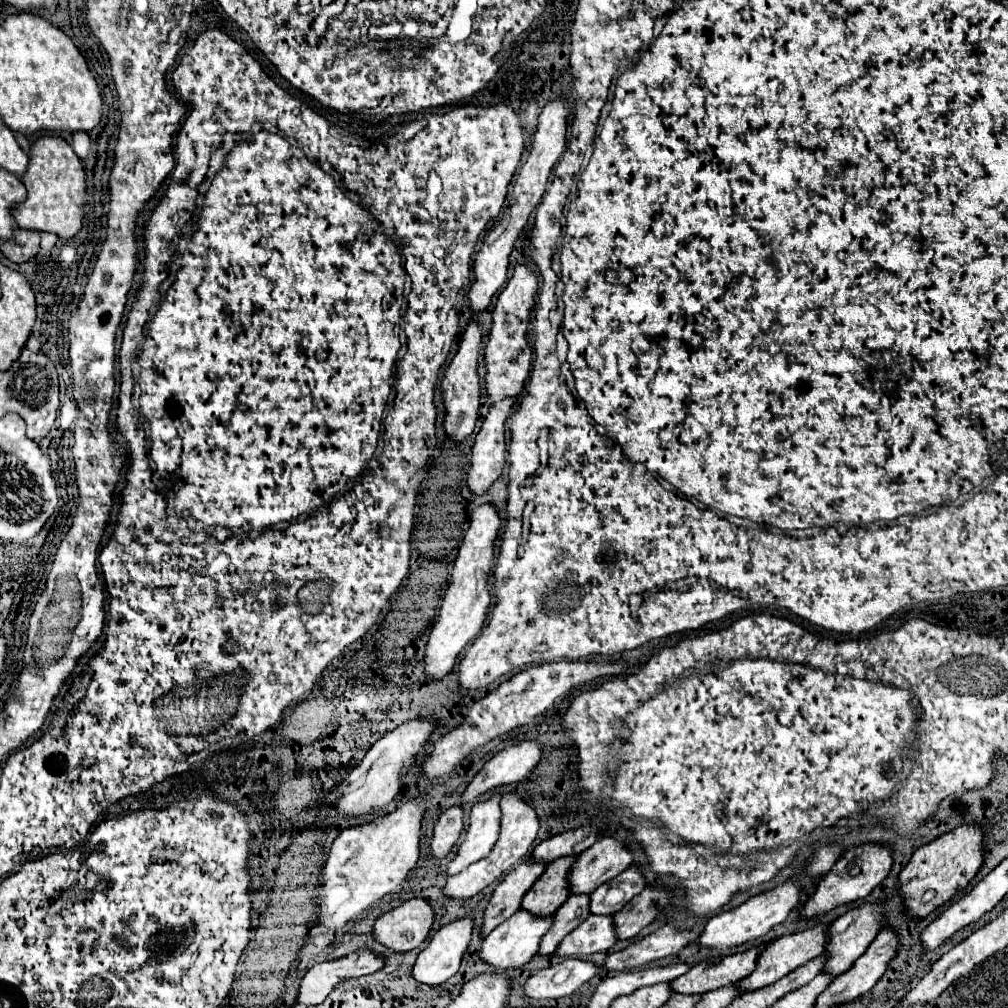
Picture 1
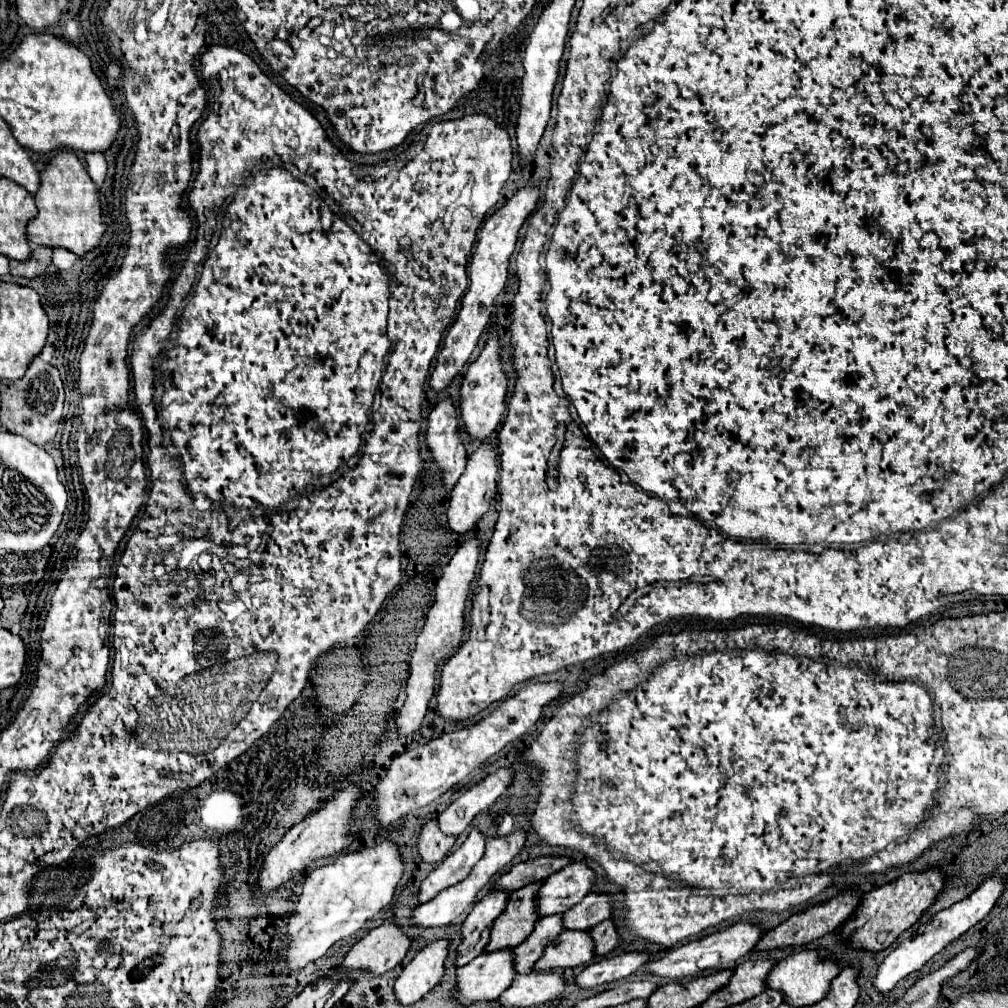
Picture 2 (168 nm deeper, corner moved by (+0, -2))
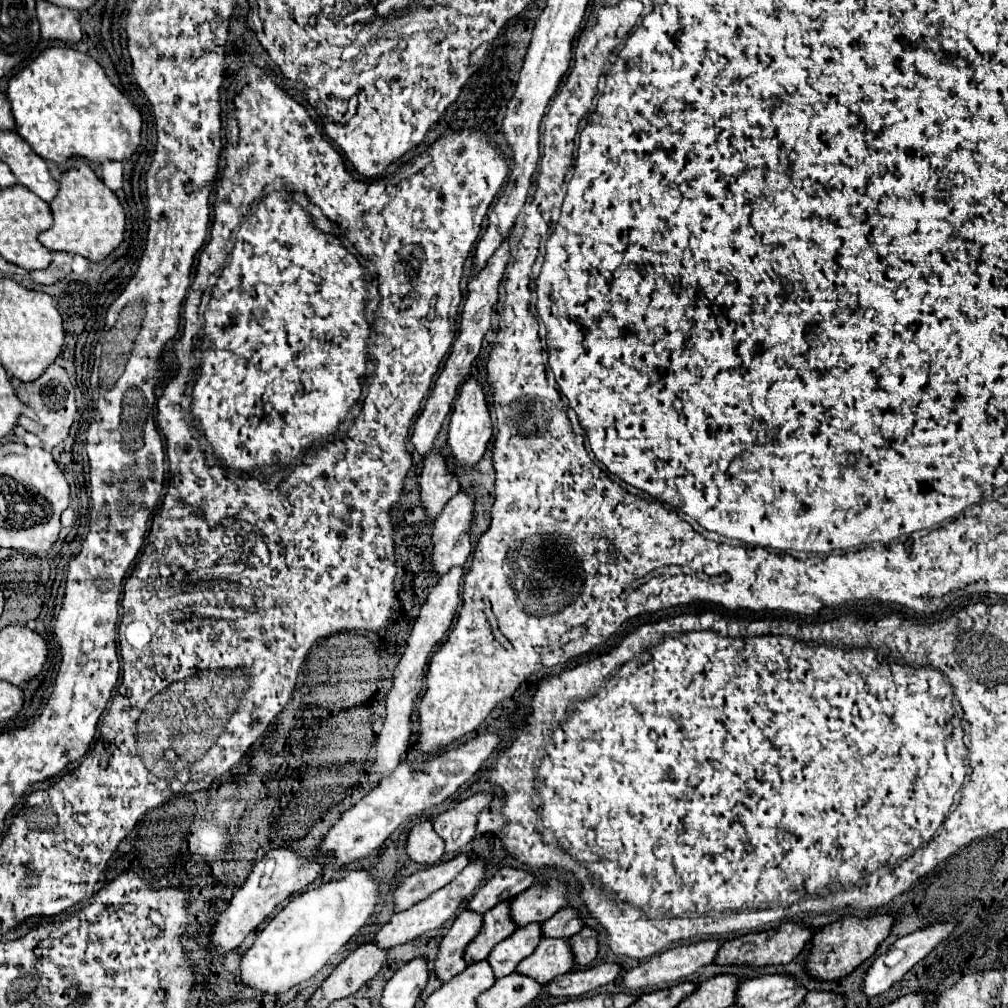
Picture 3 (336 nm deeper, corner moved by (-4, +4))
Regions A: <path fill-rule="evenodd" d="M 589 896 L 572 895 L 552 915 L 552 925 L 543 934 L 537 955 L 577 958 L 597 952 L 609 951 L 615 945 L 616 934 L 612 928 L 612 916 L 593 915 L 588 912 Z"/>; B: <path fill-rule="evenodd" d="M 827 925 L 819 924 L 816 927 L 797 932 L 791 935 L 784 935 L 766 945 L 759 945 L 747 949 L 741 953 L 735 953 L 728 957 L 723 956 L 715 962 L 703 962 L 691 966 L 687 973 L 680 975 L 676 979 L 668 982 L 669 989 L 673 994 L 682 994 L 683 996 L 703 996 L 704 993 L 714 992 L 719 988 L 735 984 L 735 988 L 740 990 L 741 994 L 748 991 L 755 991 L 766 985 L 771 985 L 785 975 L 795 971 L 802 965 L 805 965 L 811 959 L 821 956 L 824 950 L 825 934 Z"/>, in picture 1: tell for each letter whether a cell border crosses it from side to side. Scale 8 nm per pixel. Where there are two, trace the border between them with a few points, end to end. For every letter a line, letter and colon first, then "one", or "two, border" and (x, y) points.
A: two, border (590, 914), (561, 939), (552, 951), (552, 954)
B: two, border (764, 945), (756, 957), (754, 968), (735, 984)

